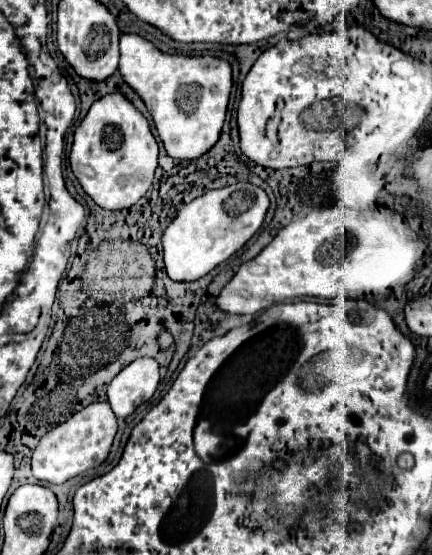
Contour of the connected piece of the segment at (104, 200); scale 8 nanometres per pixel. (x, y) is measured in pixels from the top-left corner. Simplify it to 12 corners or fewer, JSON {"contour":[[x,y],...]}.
{"contour":[[120,93],[74,133],[70,167],[102,209],[152,185],[158,143]]}

